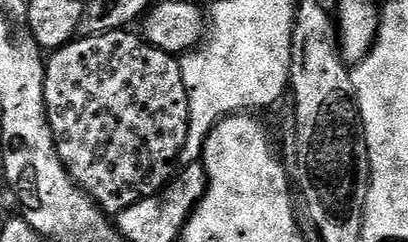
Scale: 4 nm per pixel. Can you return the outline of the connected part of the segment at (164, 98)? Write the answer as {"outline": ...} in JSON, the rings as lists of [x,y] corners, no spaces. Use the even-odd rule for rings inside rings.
{"outline":[[[123,30],[120,32],[101,32],[95,36],[79,35],[70,43],[65,44],[63,48],[53,49],[49,53],[45,65],[44,102],[46,103],[46,117],[54,135],[54,145],[58,148],[62,165],[66,167],[70,177],[86,192],[87,196],[91,196],[98,203],[103,212],[107,214],[123,212],[125,208],[144,198],[152,198],[160,189],[165,188],[170,183],[176,171],[176,165],[179,163],[182,148],[186,145],[186,138],[190,129],[190,103],[188,102],[188,90],[184,86],[182,62],[179,57],[171,56],[170,53],[159,48],[153,48],[137,31]]]}

